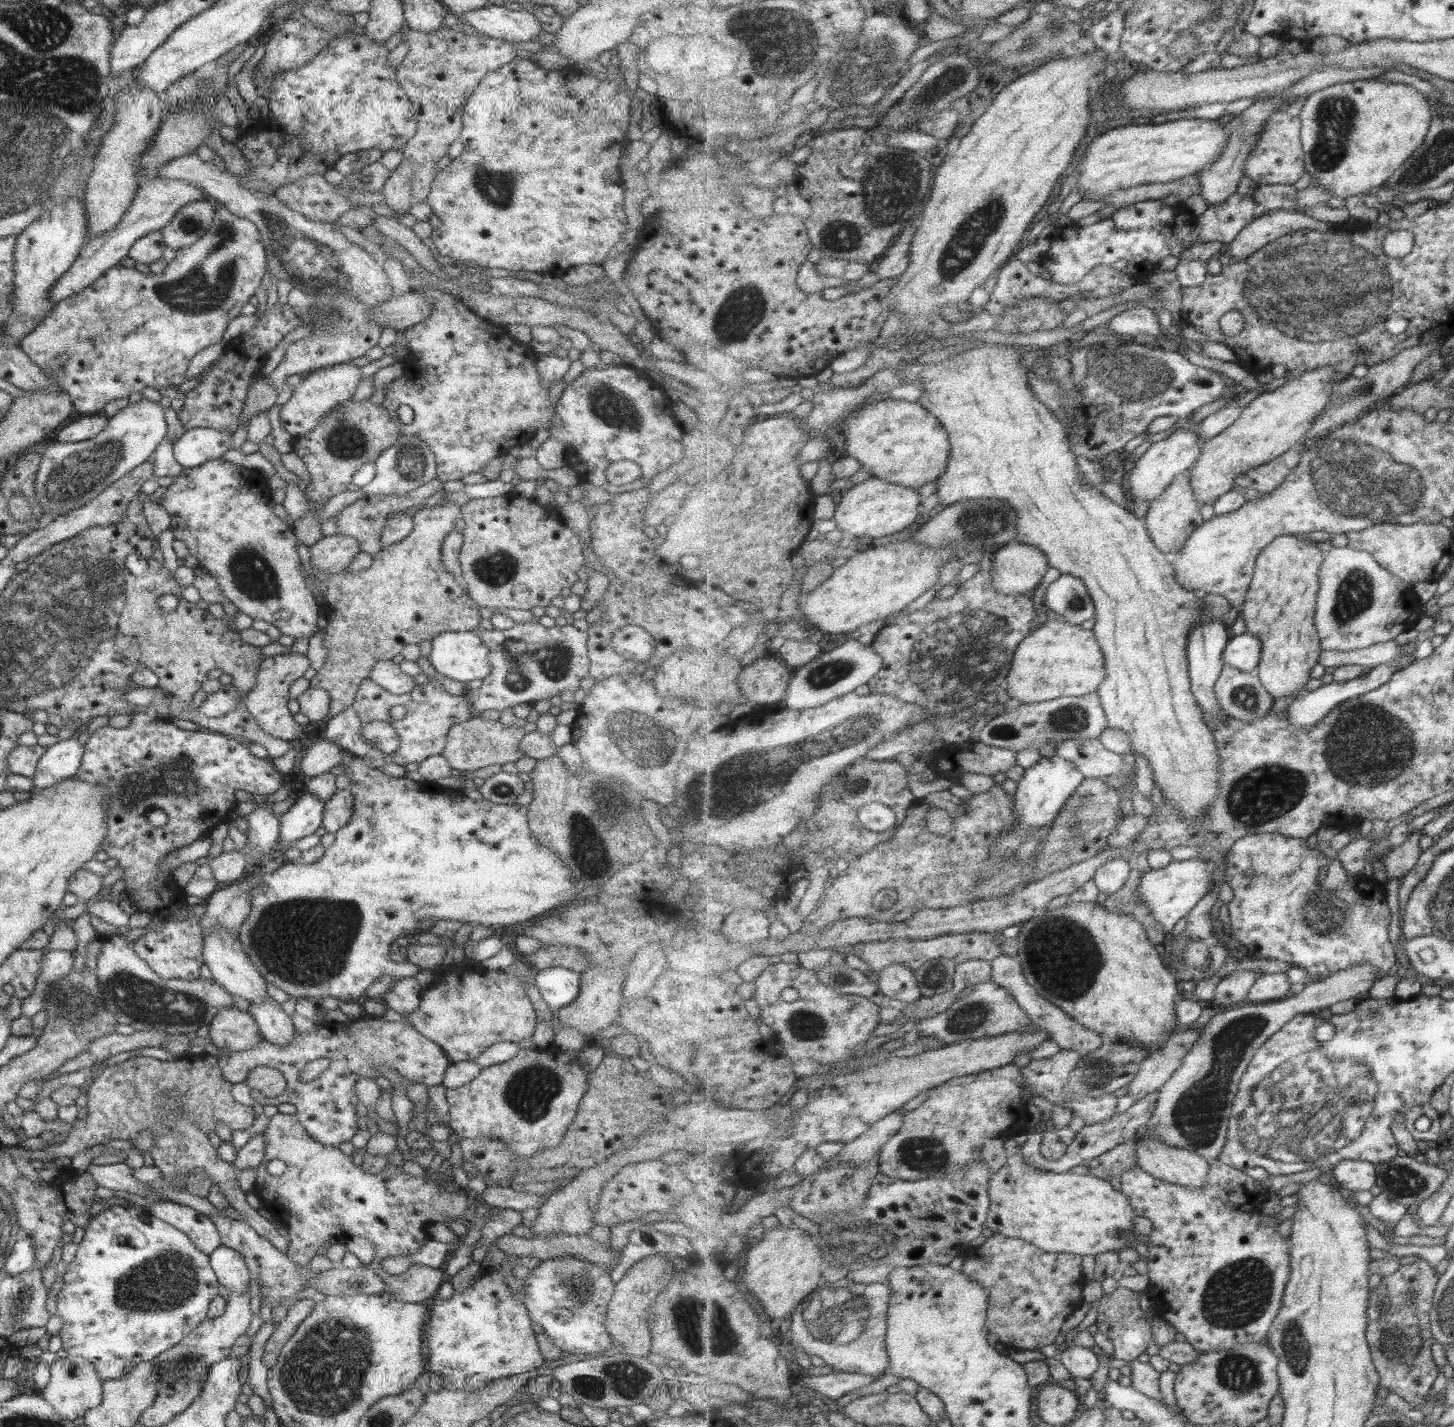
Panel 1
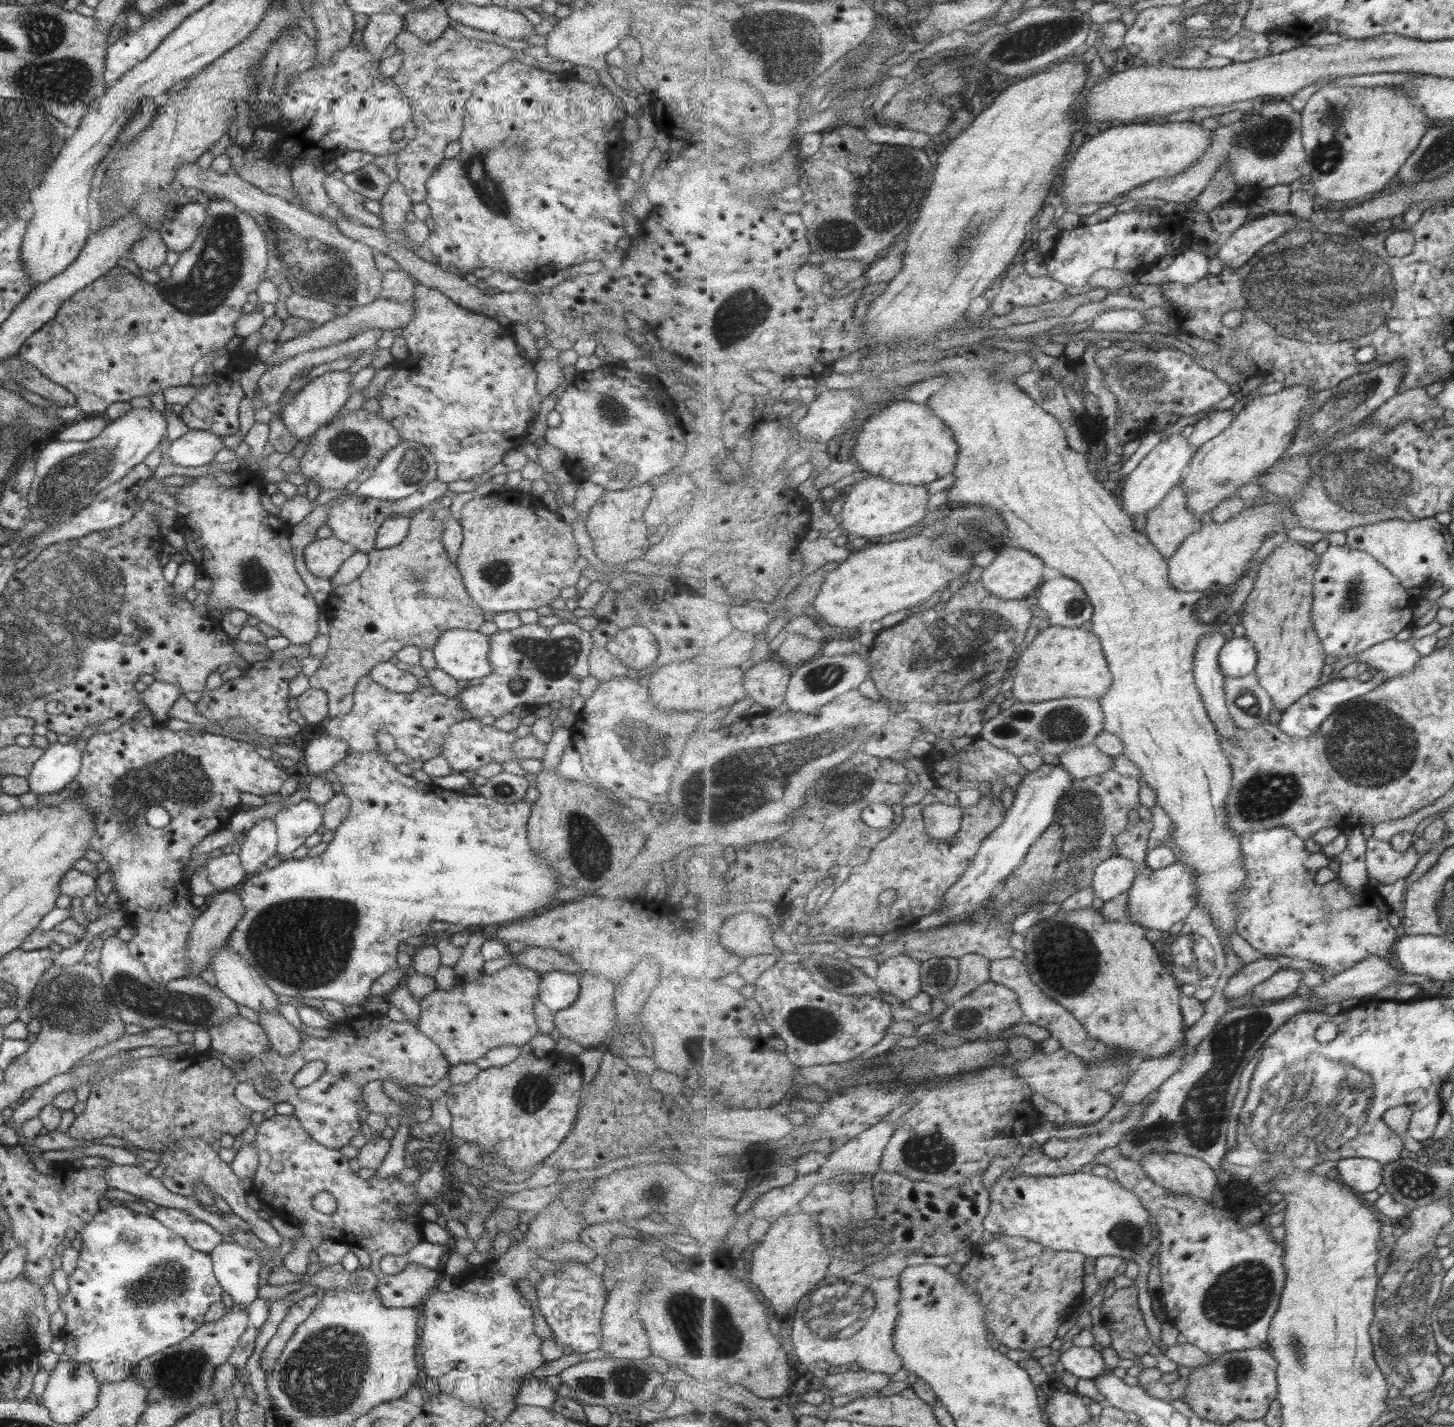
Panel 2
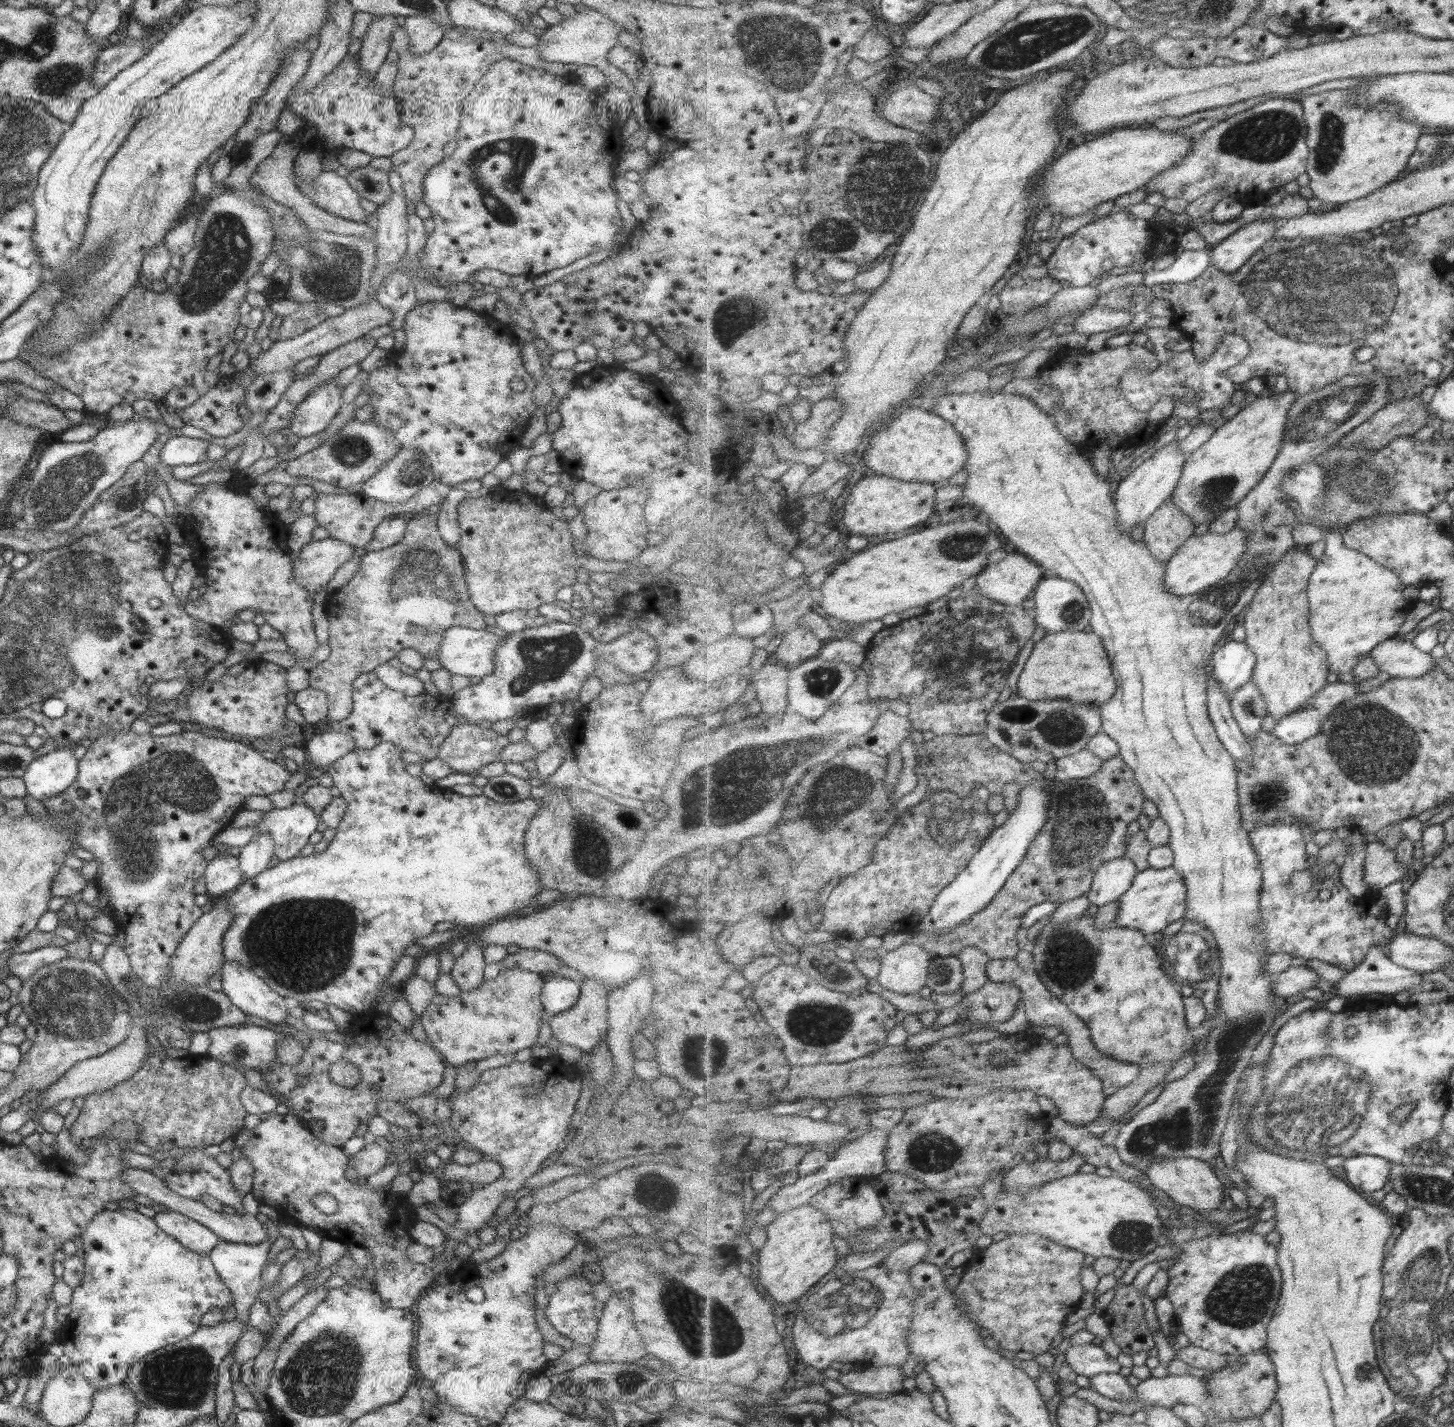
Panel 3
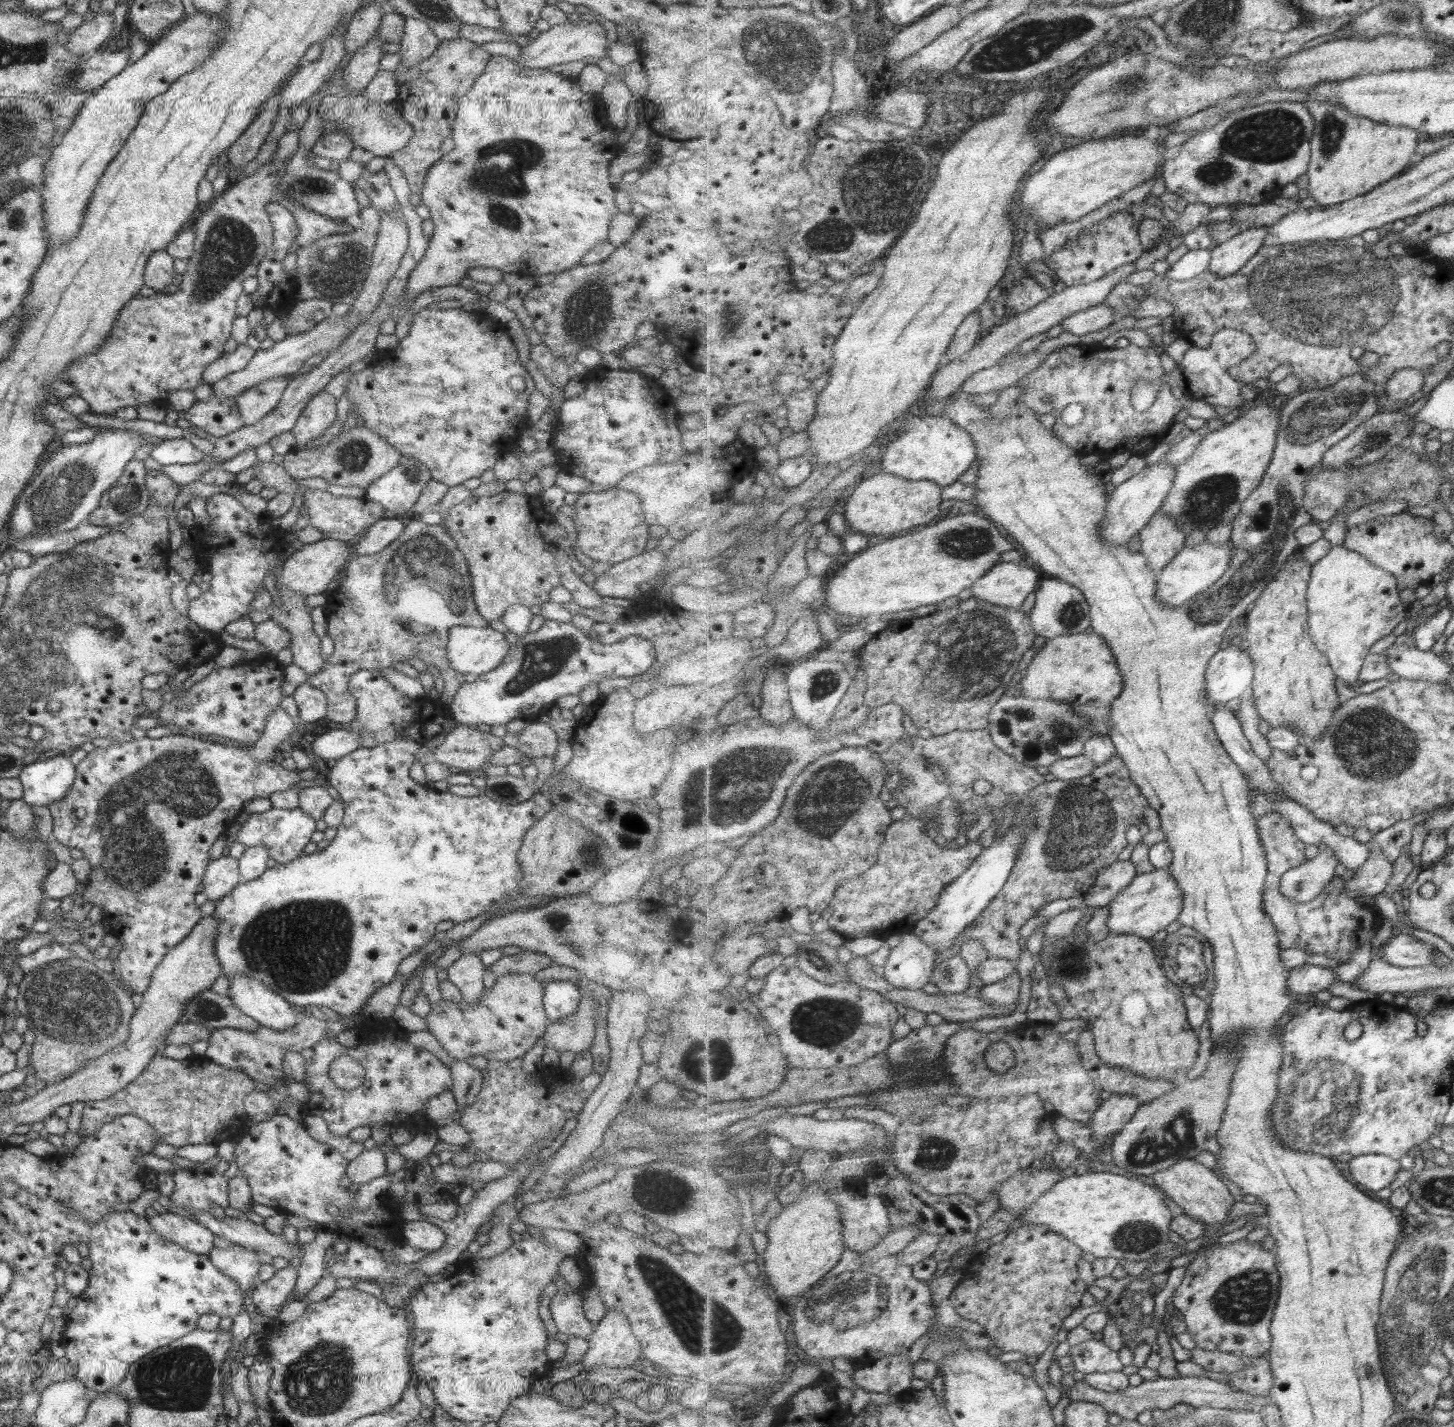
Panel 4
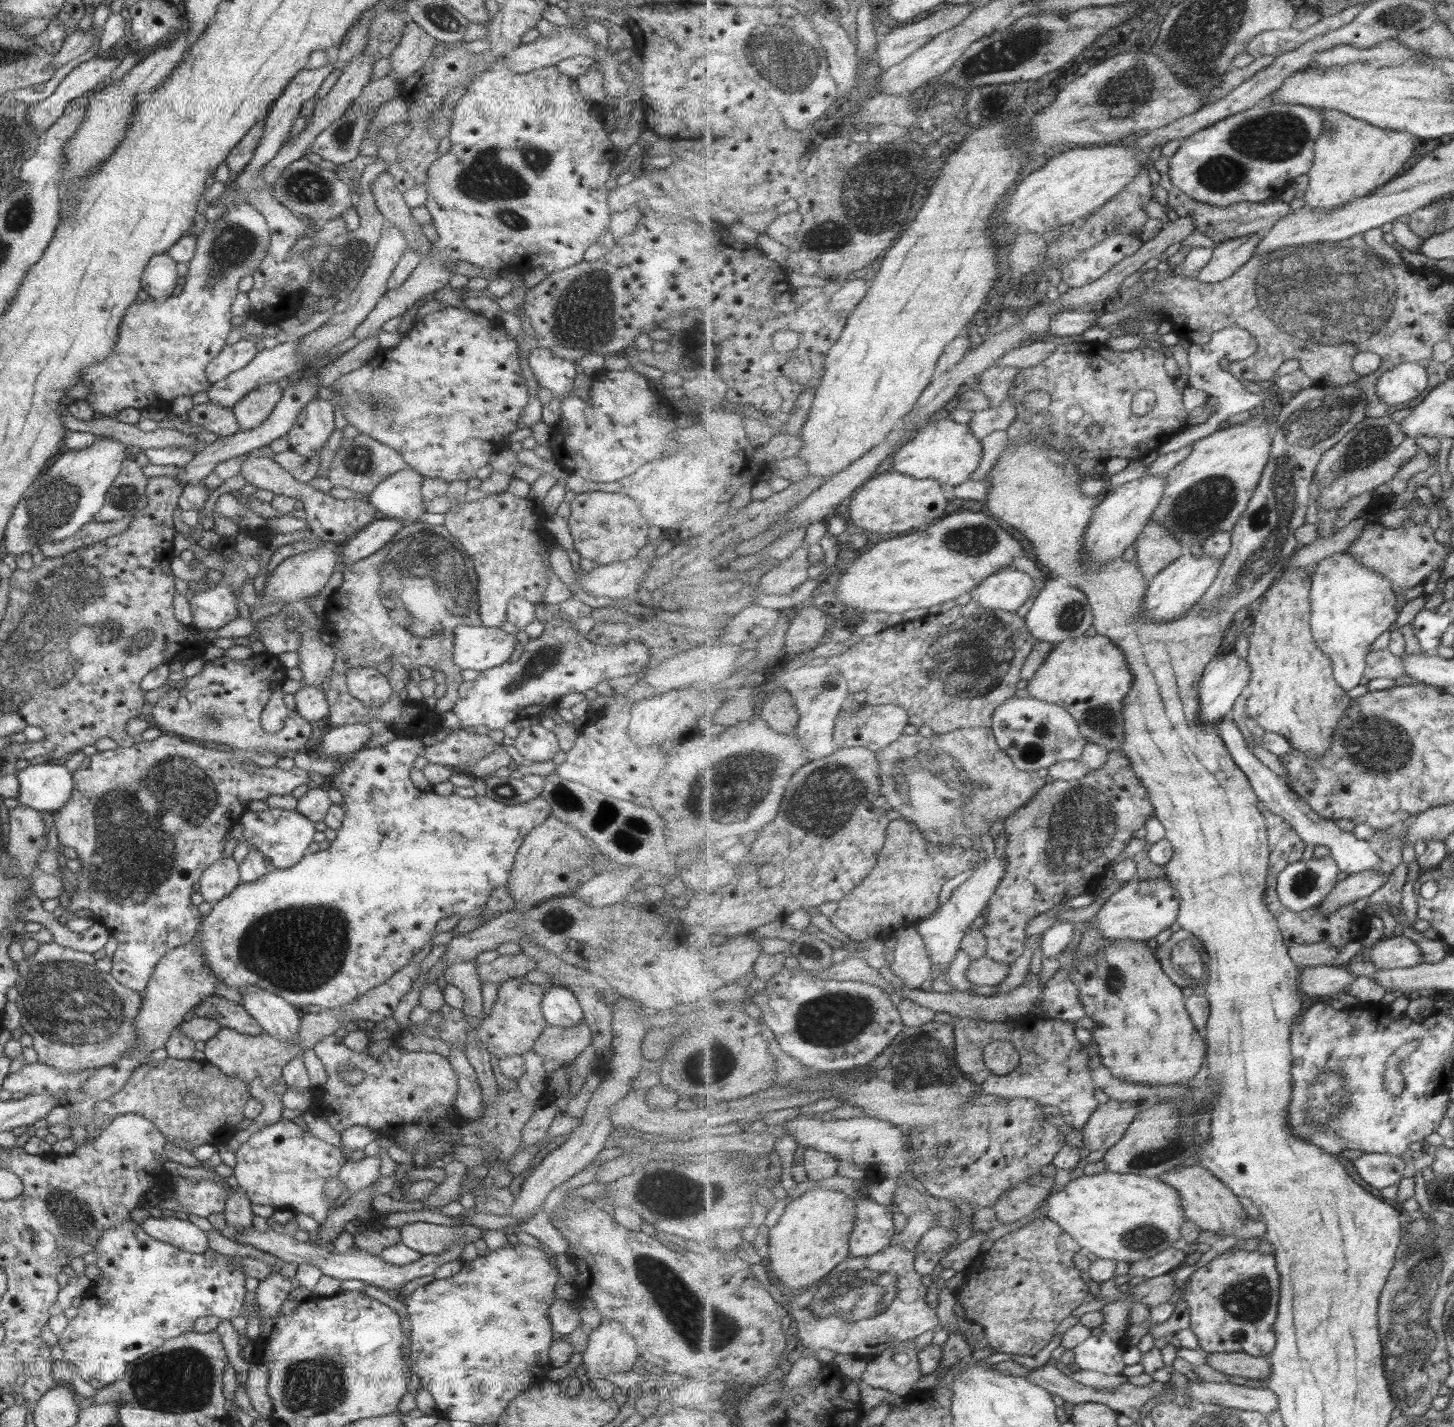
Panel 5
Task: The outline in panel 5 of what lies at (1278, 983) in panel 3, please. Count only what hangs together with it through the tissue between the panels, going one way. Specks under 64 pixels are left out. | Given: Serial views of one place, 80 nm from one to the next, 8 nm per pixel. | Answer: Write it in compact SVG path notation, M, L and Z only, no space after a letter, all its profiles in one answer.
M1317 965L1302 969L1301 989L1307 995L1329 996L1343 992L1344 988L1355 982L1355 976L1344 966Z

